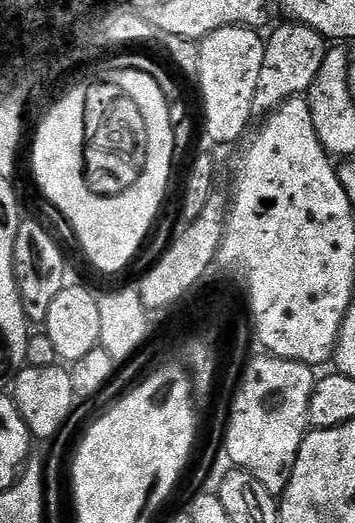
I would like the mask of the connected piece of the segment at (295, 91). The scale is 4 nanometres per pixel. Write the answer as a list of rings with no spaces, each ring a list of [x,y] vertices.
[[[287,21],[266,38],[264,64],[260,67],[260,80],[256,80],[256,96],[252,96],[252,115],[269,116],[289,98],[305,95],[316,80],[320,64],[328,49],[327,39],[312,28],[299,22]]]

